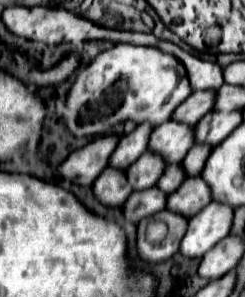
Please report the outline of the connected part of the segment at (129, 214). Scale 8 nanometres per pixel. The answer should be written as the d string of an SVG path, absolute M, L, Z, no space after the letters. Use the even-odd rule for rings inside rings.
M150 187L150 189L144 189L144 191L134 191L126 199L122 213L124 213L124 219L128 223L140 223L142 219L162 211L164 203L166 203L166 195L160 193L158 187Z

